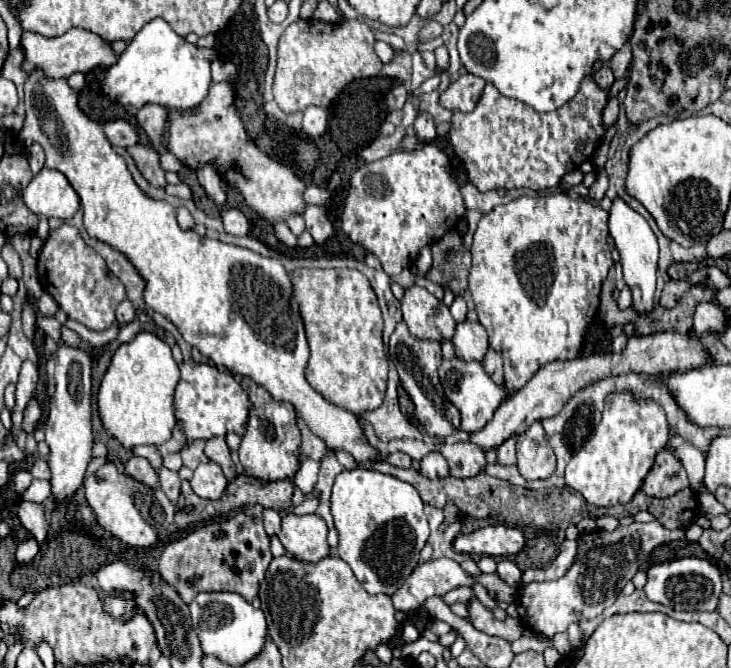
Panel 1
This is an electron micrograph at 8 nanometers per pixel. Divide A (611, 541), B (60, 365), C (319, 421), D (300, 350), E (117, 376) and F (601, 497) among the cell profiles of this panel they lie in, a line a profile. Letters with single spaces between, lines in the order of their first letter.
A
B
C D
E
F

